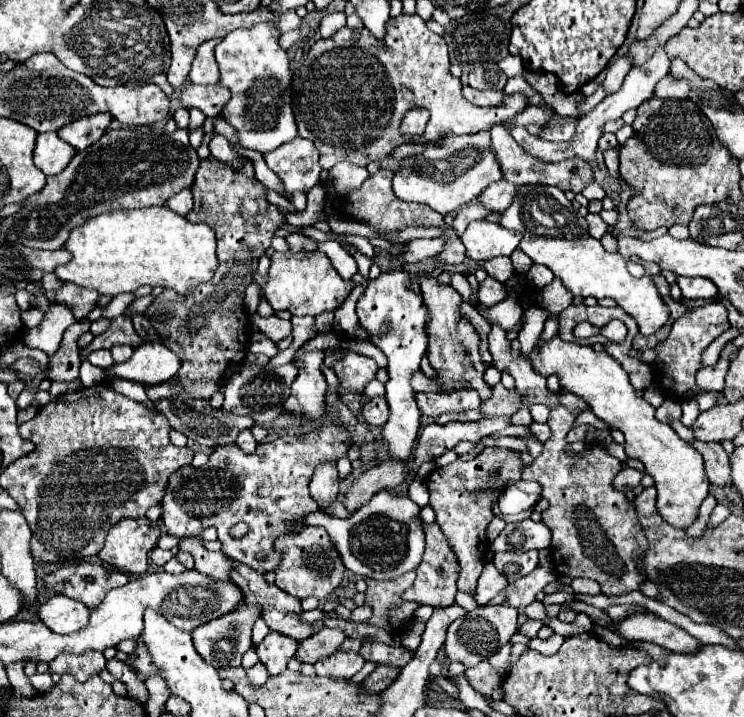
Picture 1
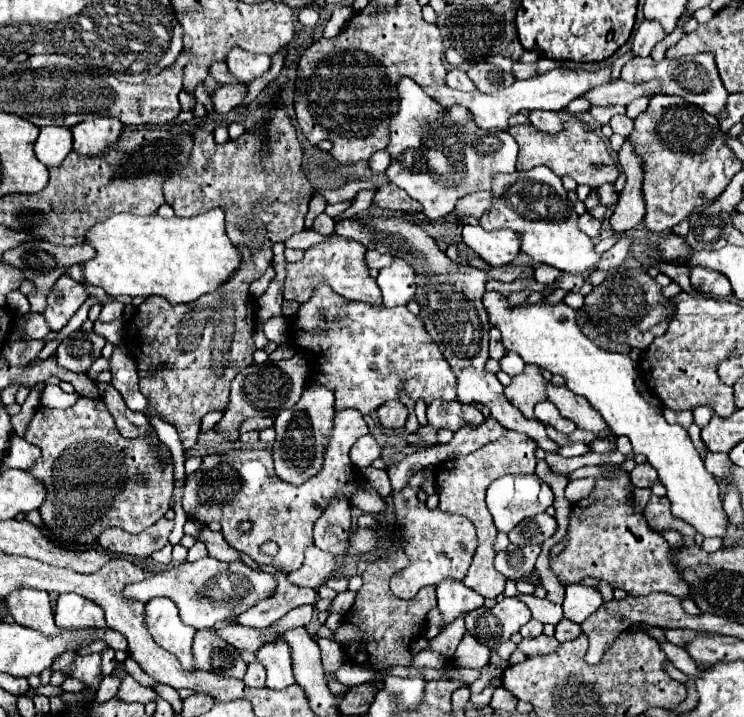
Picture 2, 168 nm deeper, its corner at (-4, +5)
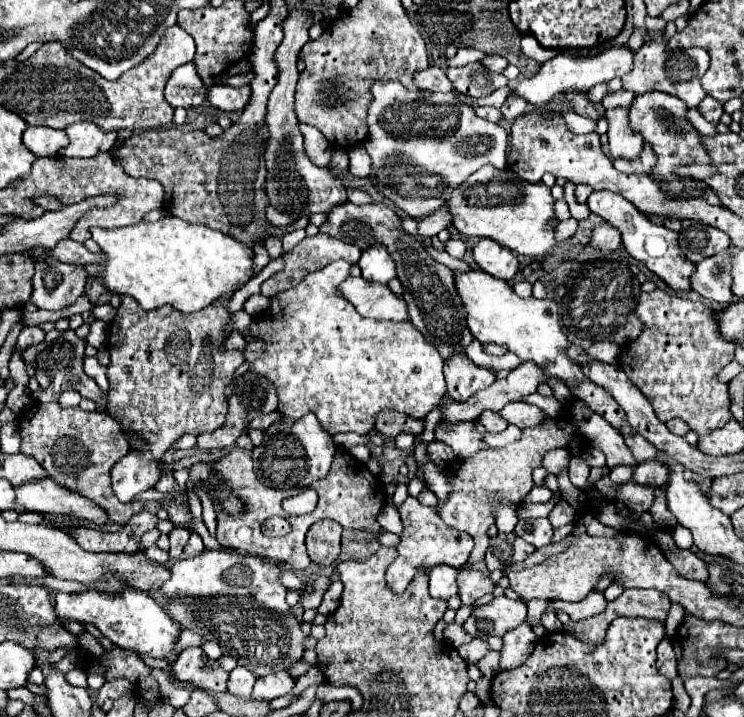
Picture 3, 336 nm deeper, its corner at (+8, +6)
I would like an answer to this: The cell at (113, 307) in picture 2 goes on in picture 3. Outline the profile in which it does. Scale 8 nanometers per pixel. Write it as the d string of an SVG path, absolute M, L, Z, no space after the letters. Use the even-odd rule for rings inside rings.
M96 318L90 326L92 326L92 330L90 330L90 334L86 336L86 342L92 344L92 346L96 346L98 350L106 348L106 328L108 328L108 324L102 322L100 318Z

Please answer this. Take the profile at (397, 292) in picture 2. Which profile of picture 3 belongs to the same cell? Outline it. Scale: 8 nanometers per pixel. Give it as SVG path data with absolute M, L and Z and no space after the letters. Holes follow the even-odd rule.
M372 246L362 252L358 266L362 268L362 278L368 282L388 286L396 278L396 266L384 246Z

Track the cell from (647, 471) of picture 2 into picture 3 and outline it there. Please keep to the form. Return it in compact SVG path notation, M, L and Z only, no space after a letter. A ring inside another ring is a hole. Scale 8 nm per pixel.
M646 460L646 462L634 466L632 480L636 484L652 486L652 488L664 486L664 482L668 482L668 470L664 470L664 466L660 466L656 460Z

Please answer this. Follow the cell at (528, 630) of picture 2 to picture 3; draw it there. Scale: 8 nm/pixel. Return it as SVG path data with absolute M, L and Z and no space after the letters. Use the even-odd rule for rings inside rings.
M526 622L520 624L516 630L504 634L504 646L500 651L500 668L512 670L520 666L528 658L528 654L532 654L532 646L536 646L536 634Z

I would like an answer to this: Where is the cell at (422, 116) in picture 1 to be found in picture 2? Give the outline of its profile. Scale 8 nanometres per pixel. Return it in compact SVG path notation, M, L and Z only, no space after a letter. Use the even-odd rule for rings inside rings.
M400 79L400 107L390 119L390 143L386 151L392 161L386 177L412 199L422 203L422 213L436 221L454 211L458 199L474 191L490 191L496 173L514 173L518 143L508 131L484 131L476 127L466 107L440 107L412 79Z

